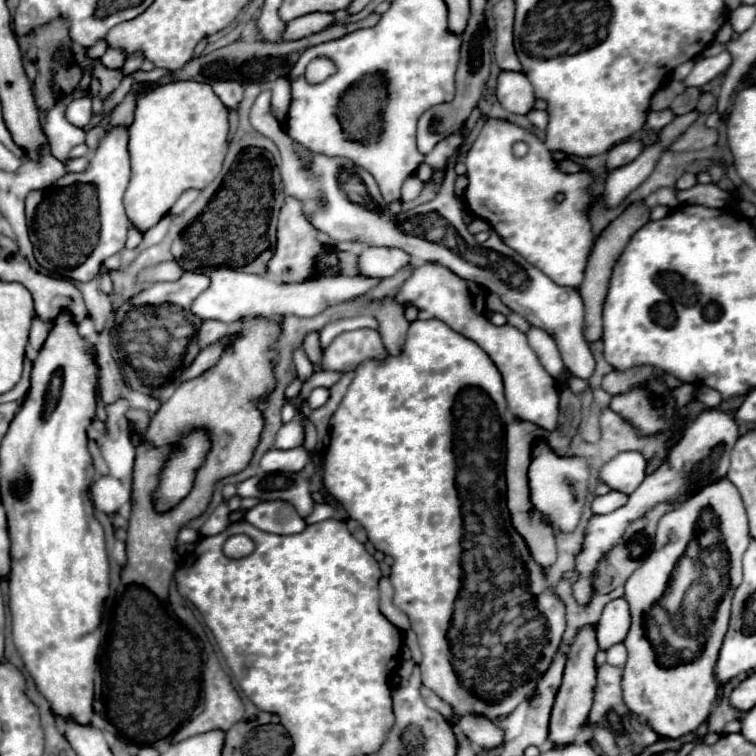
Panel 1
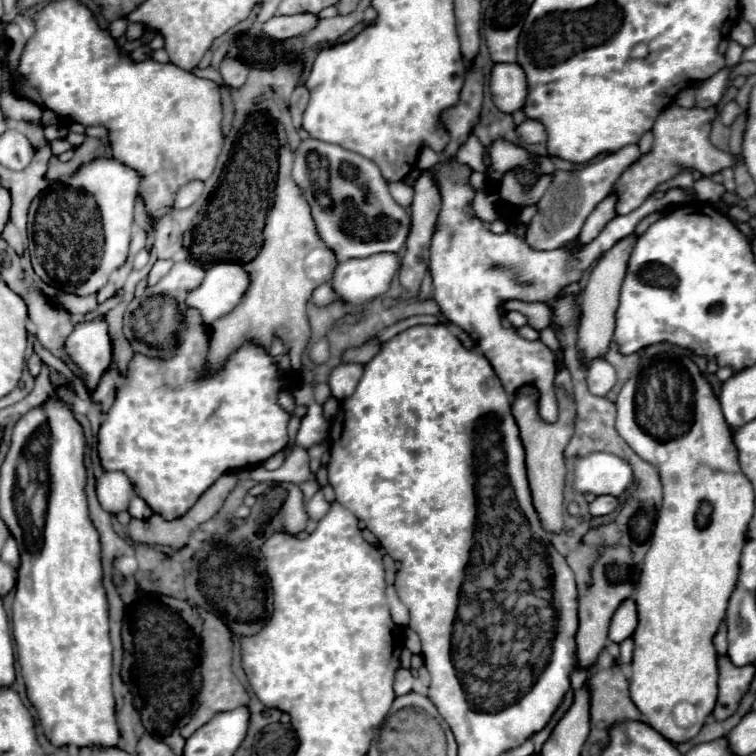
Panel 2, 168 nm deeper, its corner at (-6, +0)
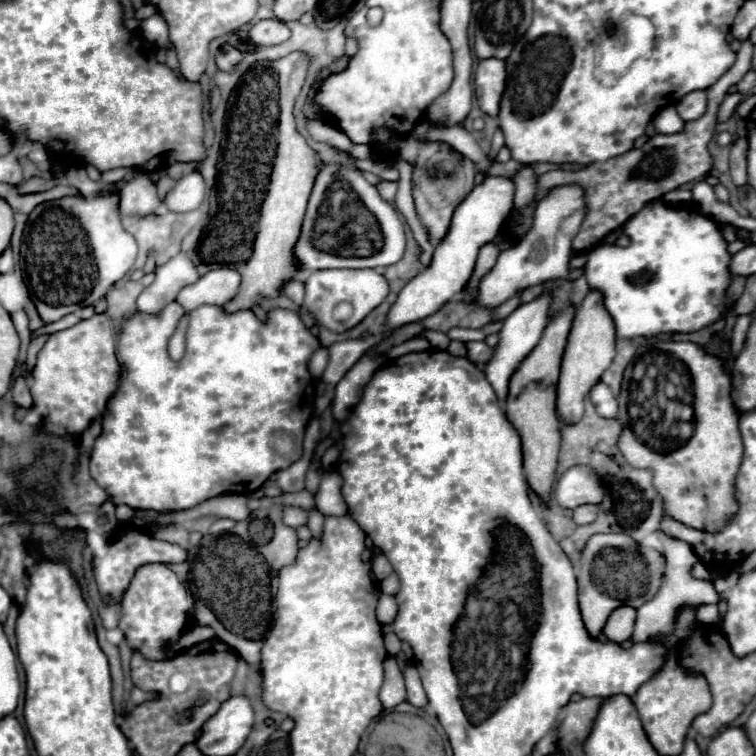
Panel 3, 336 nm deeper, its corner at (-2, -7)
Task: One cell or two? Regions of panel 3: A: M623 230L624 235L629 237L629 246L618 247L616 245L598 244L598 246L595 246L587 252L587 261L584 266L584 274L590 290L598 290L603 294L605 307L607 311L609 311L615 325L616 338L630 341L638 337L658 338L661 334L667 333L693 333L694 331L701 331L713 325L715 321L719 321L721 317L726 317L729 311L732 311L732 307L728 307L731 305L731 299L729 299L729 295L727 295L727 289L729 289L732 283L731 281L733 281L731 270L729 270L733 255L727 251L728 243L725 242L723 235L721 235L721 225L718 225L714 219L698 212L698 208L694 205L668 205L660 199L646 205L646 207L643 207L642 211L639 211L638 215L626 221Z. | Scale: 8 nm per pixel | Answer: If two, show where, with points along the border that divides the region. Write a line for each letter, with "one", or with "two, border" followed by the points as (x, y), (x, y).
A: one

